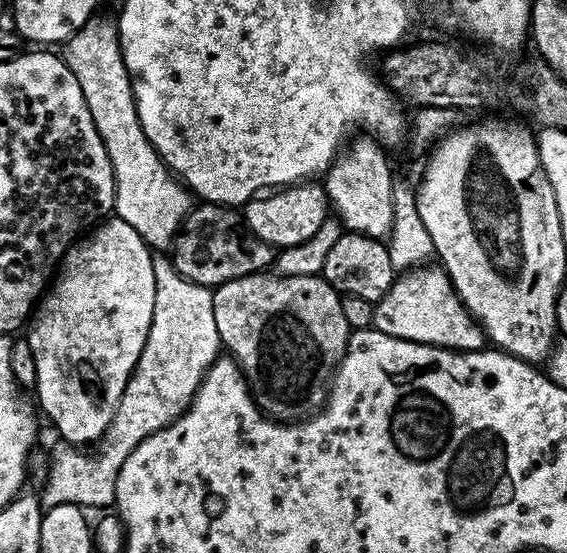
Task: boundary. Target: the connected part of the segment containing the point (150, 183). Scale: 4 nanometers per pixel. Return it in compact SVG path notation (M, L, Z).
M99 19L88 20L80 32L66 41L65 59L81 85L89 114L93 114L93 126L97 126L97 134L101 134L101 142L105 142L105 150L113 166L114 215L129 222L129 226L141 234L148 248L167 250L193 207L193 196L159 157L149 138L145 138L145 130L141 130L141 122L137 118L131 79L121 54L116 21Z

